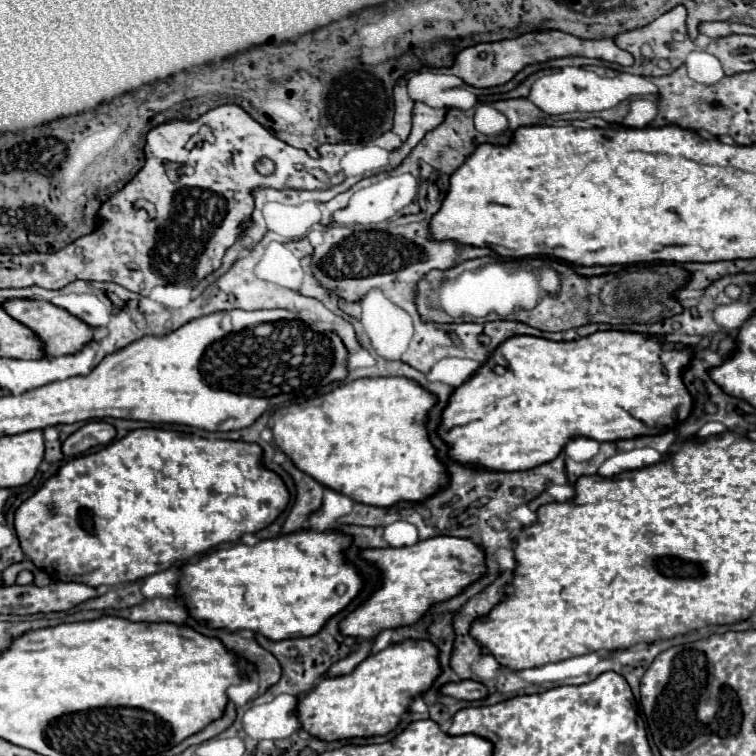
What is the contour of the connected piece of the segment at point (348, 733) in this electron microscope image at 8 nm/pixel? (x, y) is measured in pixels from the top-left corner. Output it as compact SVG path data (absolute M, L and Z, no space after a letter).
M403 640L367 656L351 674L323 676L321 682L299 696L297 718L305 732L319 740L385 736L399 724L411 700L423 694L439 676L437 648L429 640Z

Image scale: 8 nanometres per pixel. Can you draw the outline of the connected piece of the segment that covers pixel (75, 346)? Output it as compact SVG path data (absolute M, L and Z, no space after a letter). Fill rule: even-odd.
M7 300L1 304L1 308L11 318L15 318L23 326L27 326L43 342L45 356L75 354L77 350L81 350L85 344L89 344L93 340L93 328L91 326L87 326L85 322L81 322L79 318L69 314L67 310L53 306L51 302L45 302L45 300Z

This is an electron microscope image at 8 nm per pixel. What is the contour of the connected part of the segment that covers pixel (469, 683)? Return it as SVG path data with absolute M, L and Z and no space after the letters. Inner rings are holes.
M461 680L461 682L449 682L439 688L441 694L453 696L459 700L481 700L487 696L487 688L481 682L475 680Z

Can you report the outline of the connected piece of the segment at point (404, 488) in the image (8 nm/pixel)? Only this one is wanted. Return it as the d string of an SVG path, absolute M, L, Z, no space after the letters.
M359 378L323 396L275 410L271 416L273 442L301 472L315 478L321 486L345 494L353 502L381 508L403 500L423 502L423 498L429 498L447 484L445 468L437 460L425 430L427 410L433 404L435 396L407 378Z

